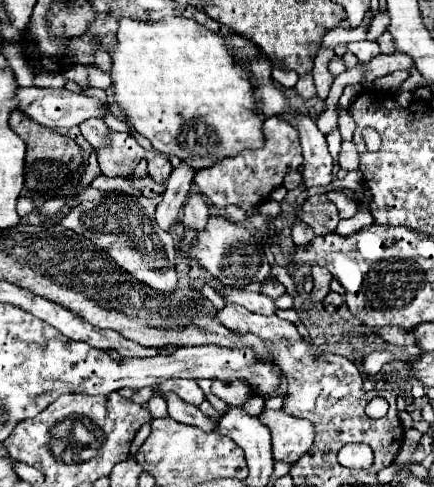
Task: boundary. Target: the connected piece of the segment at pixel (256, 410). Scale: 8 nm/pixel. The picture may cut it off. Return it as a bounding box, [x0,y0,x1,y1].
[243,395,265,417]

